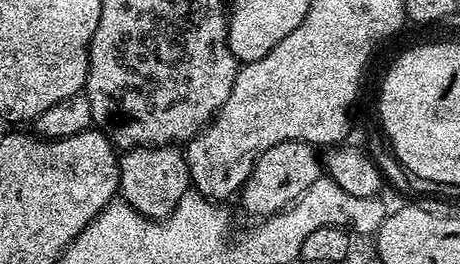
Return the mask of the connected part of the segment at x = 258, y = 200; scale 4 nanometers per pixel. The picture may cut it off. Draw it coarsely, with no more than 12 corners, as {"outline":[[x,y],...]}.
{"outline":[[307,142],[258,156],[238,191],[245,212],[278,214],[322,176]]}

